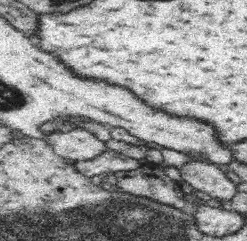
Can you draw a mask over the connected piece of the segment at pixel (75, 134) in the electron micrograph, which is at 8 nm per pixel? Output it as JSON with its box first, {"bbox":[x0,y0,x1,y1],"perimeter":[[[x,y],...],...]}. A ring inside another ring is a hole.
{"bbox":[44,128,108,161],"perimeter":[[[84,128],[62,134],[51,133],[44,138],[48,138],[48,144],[54,146],[62,158],[72,158],[74,161],[91,161],[108,151],[107,142]]]}

